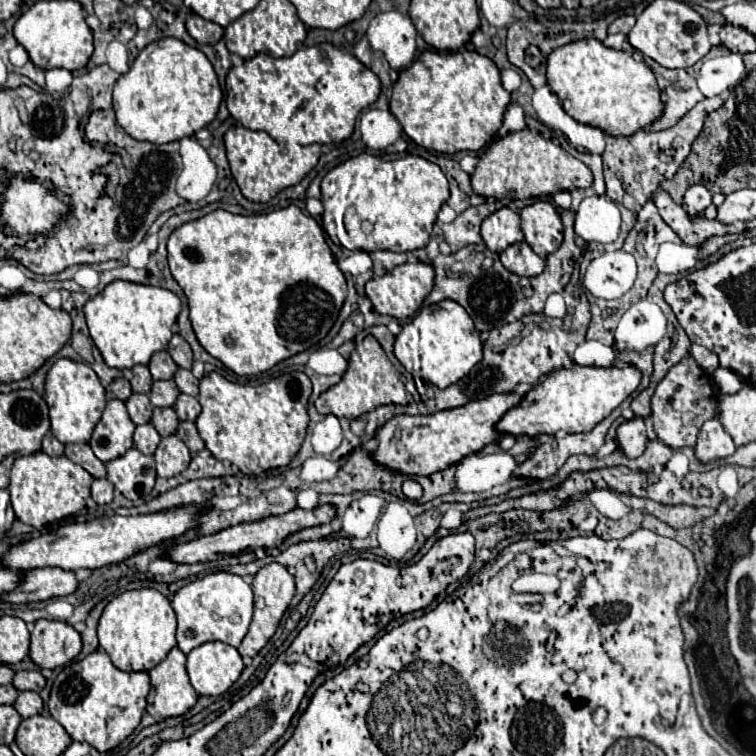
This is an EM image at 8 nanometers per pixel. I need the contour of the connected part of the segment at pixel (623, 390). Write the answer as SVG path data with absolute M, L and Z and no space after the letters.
M578 366L562 368L548 374L540 384L532 386L522 402L510 408L496 424L496 430L502 434L520 436L540 436L564 432L590 432L598 422L602 422L622 400L626 400L640 384L640 370L634 366L624 368L596 368L596 366Z

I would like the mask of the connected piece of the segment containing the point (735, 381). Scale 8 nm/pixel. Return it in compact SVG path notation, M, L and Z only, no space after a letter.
M718 368L712 374L712 378L718 384L720 394L736 394L742 388L742 384L744 384L742 376L734 374L734 370L728 370L728 368Z

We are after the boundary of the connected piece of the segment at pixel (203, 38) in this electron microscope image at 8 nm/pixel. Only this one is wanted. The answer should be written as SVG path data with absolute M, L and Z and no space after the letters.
M190 14L188 16L186 28L188 28L188 34L198 44L214 44L214 42L218 42L224 36L224 28L222 26L218 26L214 22L208 22L208 20L200 18L198 14Z

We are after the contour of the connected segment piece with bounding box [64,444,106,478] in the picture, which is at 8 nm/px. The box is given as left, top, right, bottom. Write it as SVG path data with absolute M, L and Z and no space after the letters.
M66 444L66 458L70 458L72 462L80 464L84 470L88 470L94 478L104 478L106 476L106 464L100 462L92 448L88 444Z

